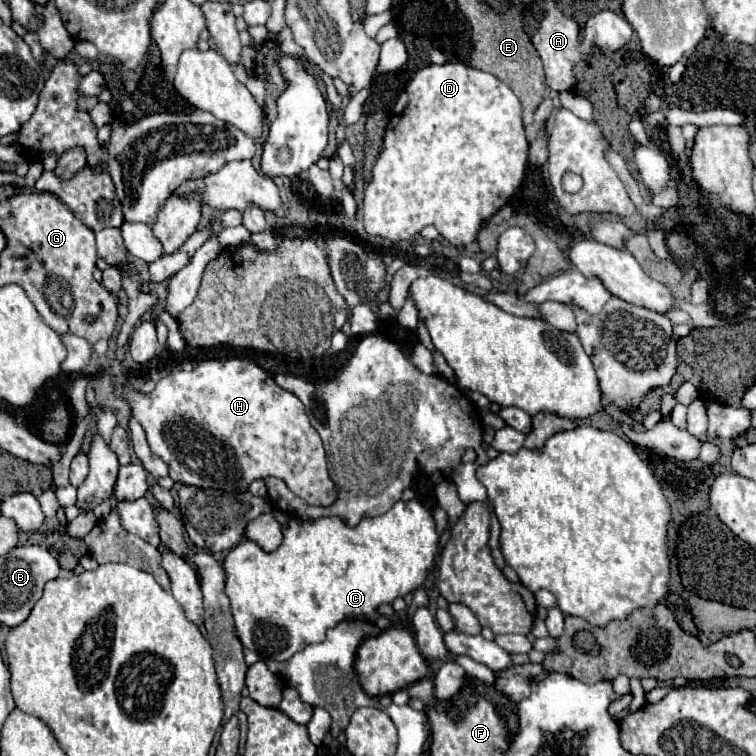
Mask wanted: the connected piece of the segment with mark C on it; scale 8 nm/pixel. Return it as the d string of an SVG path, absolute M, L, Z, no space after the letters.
M397 501L387 513L365 517L357 527L347 527L337 517L323 517L317 521L291 519L285 529L281 547L265 553L257 543L243 541L233 547L225 559L227 585L225 593L231 601L231 611L237 625L237 635L243 647L255 651L261 659L287 661L305 645L321 643L325 631L343 619L375 621L377 607L391 603L425 585L429 569L435 565L439 553L439 533L429 509L413 501Z

